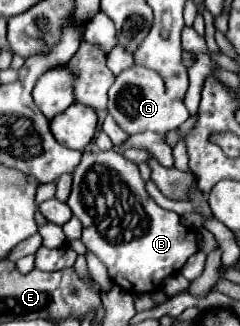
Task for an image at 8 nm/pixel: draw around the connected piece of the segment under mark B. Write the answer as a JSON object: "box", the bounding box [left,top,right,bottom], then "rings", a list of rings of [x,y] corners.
{"box":[67,150,197,296],"rings":[[[113,150],[87,152],[83,156],[85,158],[81,158],[79,166],[73,172],[73,190],[67,200],[69,208],[83,224],[83,244],[91,252],[95,252],[95,256],[105,264],[109,278],[117,286],[123,286],[123,290],[127,290],[133,296],[155,292],[157,288],[161,288],[165,278],[179,272],[187,258],[197,252],[195,230],[183,226],[179,214],[163,210],[153,202],[153,198],[145,192],[145,180],[141,180],[137,164],[133,164],[131,160],[125,160],[121,154],[115,154]]]}

